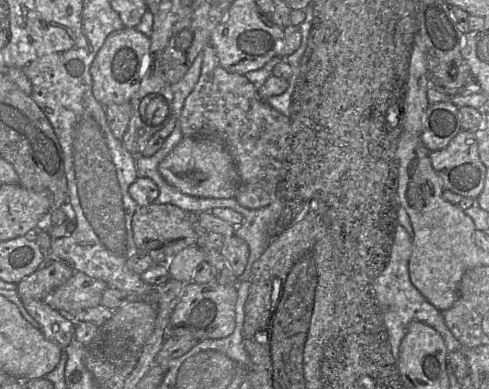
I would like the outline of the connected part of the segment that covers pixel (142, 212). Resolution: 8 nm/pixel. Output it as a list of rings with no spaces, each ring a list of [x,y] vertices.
[[[171,204],[138,206],[132,217],[132,231],[137,248],[145,251],[155,265],[166,264],[181,250],[194,246],[197,242],[189,213]]]

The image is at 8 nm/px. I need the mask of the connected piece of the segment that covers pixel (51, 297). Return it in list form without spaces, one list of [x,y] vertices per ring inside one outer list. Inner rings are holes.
[[[74,272],[68,281],[50,292],[44,301],[53,309],[71,316],[100,305],[107,288],[109,287],[104,281],[83,272]]]

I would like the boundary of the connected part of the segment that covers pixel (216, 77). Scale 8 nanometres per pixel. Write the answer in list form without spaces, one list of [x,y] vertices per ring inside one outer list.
[[[210,44],[201,52],[199,80],[188,95],[180,115],[183,137],[219,138],[230,154],[238,175],[236,201],[247,209],[261,209],[276,198],[280,170],[291,145],[288,116],[272,108],[245,77],[221,67]]]

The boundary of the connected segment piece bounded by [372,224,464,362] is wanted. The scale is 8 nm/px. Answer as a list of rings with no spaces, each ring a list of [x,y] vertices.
[[[397,224],[392,253],[386,268],[372,284],[373,295],[384,320],[394,358],[398,362],[401,341],[412,321],[421,321],[433,327],[443,337],[449,352],[463,350],[461,343],[446,326],[443,313],[430,304],[412,284],[409,276],[409,260],[412,252],[412,236]]]

